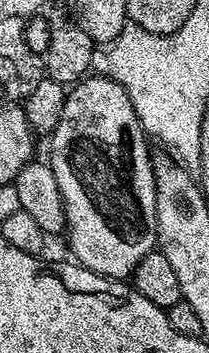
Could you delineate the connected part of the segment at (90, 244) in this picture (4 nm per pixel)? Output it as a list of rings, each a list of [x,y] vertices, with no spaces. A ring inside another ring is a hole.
[[[86,76],[73,83],[68,90],[64,112],[60,112],[60,124],[56,124],[48,142],[48,161],[56,176],[56,184],[60,188],[64,204],[64,234],[65,237],[70,237],[73,261],[86,270],[103,274],[105,278],[129,279],[136,264],[140,264],[140,260],[144,260],[144,256],[155,249],[158,221],[151,143],[136,116],[136,108],[132,108],[132,100],[128,100],[128,92],[124,92],[124,88],[111,78]]]

